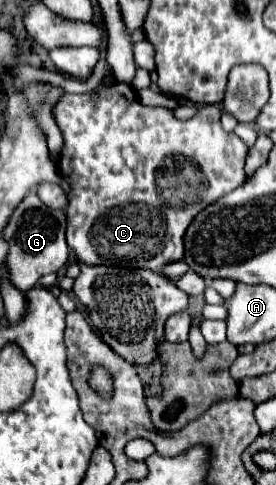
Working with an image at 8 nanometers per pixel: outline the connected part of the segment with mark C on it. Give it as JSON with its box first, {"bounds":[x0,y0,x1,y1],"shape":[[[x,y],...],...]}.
{"bounds":[53,83,249,273],"shape":[[[113,83],[105,89],[101,89],[95,99],[89,93],[83,93],[83,95],[65,93],[61,97],[61,101],[55,105],[53,113],[55,113],[55,121],[61,129],[61,133],[65,137],[65,149],[57,157],[57,169],[73,187],[73,191],[69,193],[69,205],[67,205],[67,245],[69,245],[69,249],[75,251],[77,261],[81,261],[85,265],[121,265],[123,263],[129,267],[141,267],[141,269],[161,273],[161,269],[167,263],[179,261],[183,257],[183,235],[185,235],[185,229],[189,227],[189,221],[193,221],[193,217],[201,209],[205,209],[205,205],[211,205],[215,197],[221,197],[227,191],[231,193],[233,189],[237,189],[237,185],[242,185],[246,179],[244,167],[249,148],[235,133],[227,133],[221,129],[219,105],[199,107],[195,117],[191,117],[187,121],[179,121],[173,117],[171,109],[141,105],[135,89],[131,85]]]}

